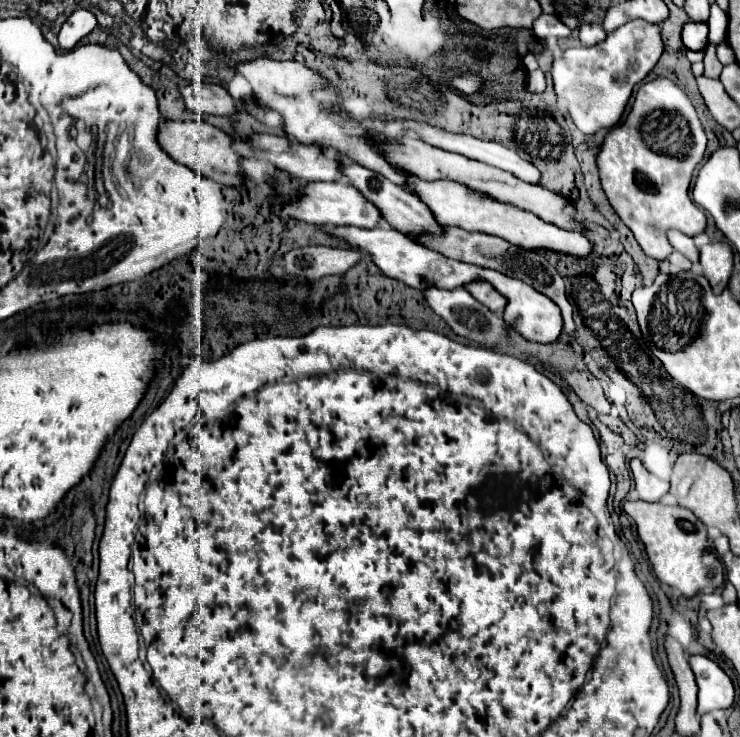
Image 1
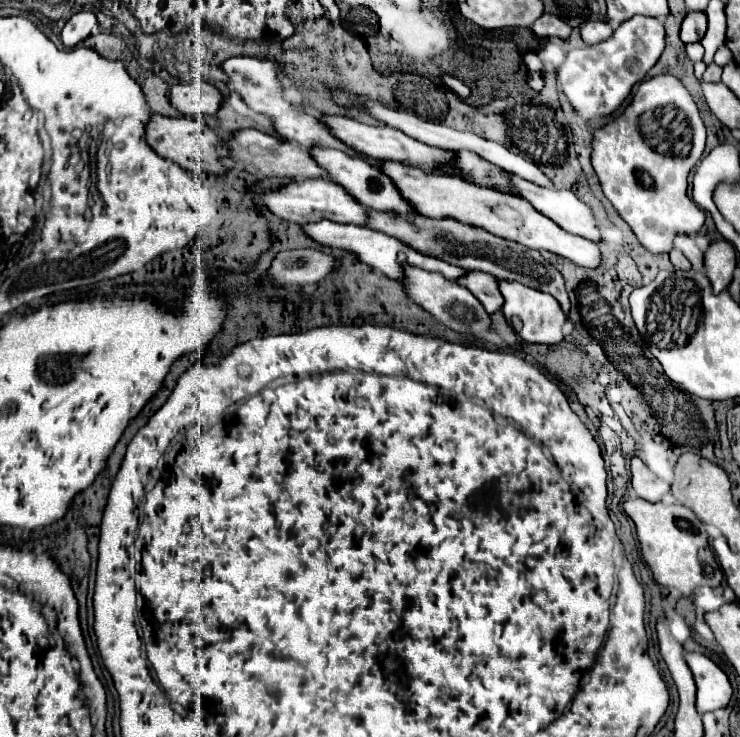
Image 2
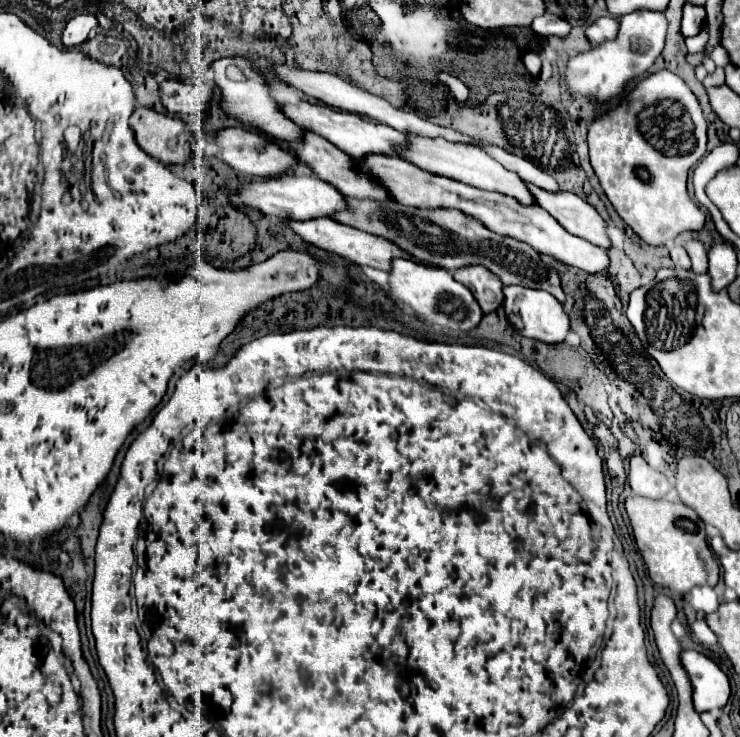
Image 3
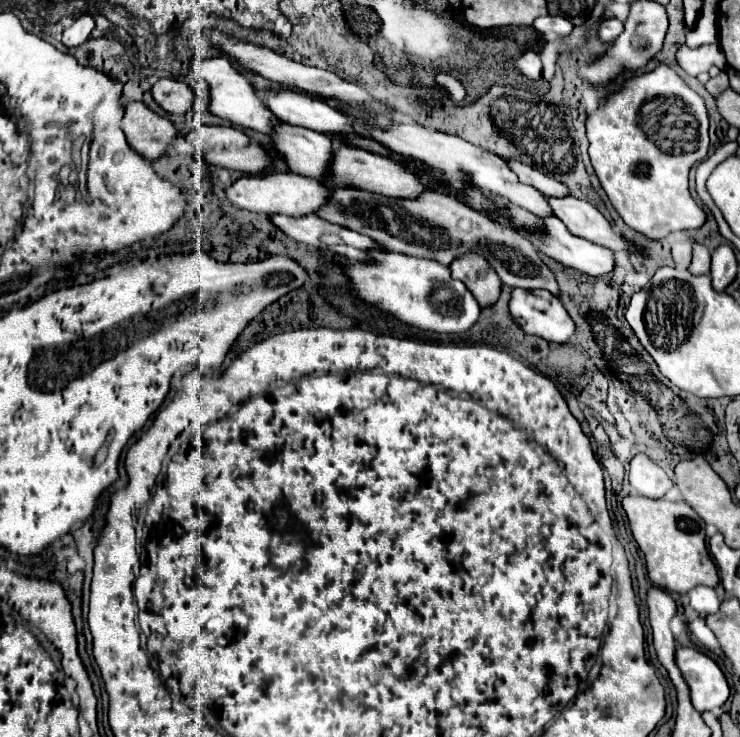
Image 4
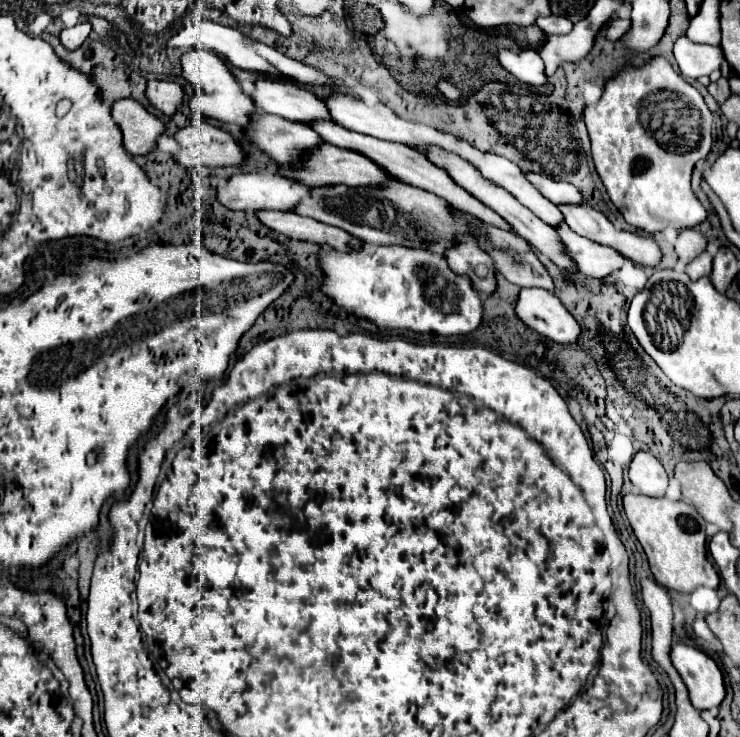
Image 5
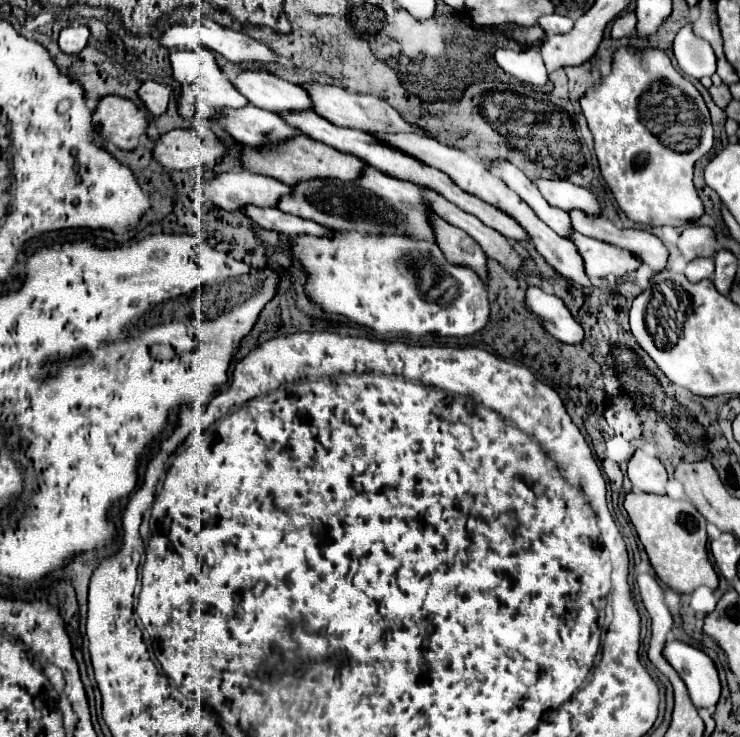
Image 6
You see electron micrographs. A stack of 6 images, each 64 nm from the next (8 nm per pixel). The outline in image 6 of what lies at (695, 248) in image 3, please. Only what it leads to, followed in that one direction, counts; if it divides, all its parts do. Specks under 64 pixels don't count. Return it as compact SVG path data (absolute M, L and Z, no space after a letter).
M696 258L688 262L684 276L690 282L700 282L704 278L712 278L712 272L714 272L714 258Z

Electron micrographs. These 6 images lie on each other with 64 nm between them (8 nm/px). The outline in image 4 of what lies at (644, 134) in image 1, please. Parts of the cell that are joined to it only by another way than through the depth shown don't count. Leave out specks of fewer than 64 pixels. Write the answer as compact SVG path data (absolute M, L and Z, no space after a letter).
M660 64L652 72L628 78L620 90L608 94L604 104L588 112L586 130L596 176L612 206L630 228L652 240L660 240L674 230L694 230L704 224L706 214L688 190L688 174L698 160L706 158L710 146L708 112L704 100L670 66Z

